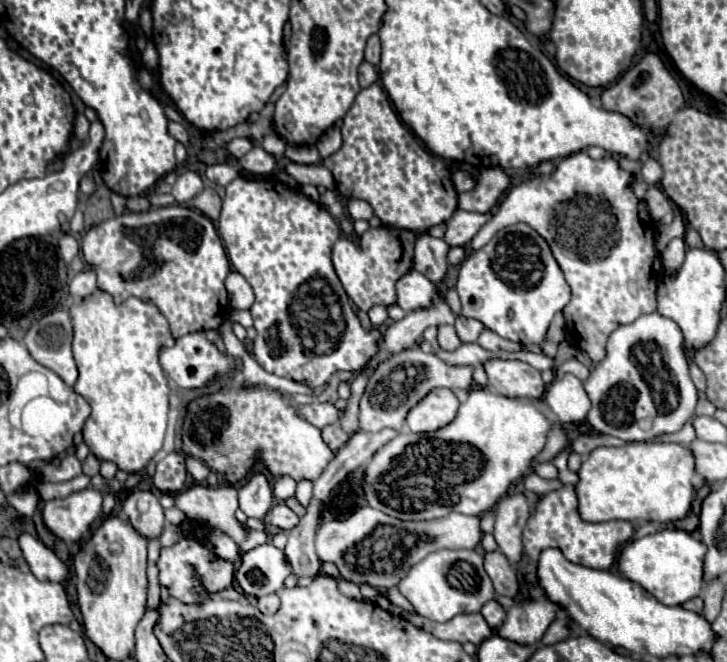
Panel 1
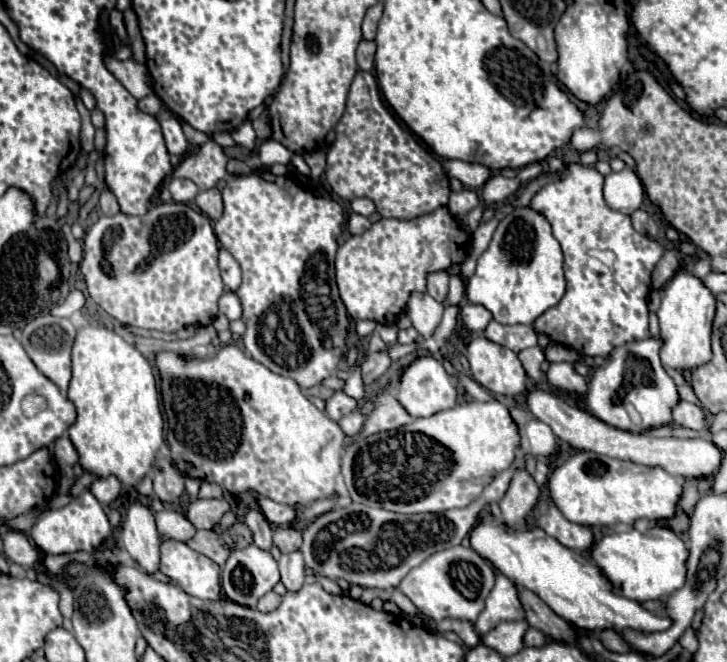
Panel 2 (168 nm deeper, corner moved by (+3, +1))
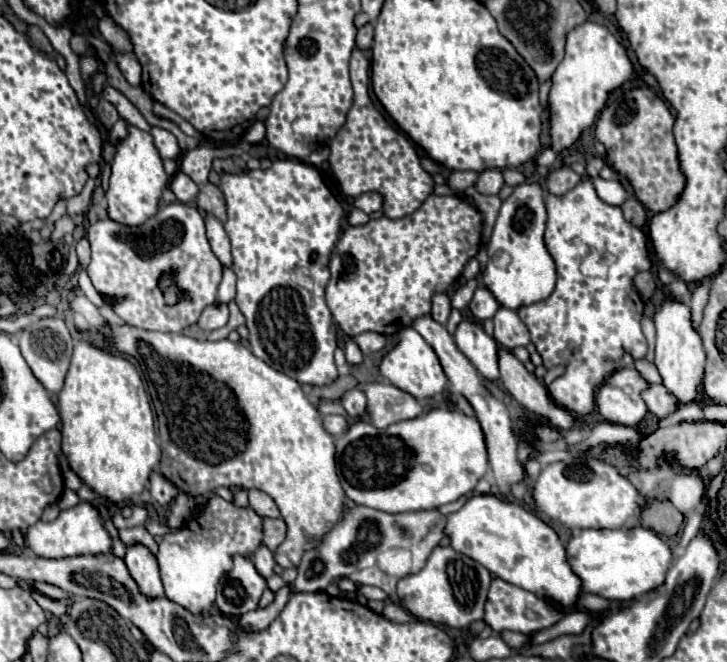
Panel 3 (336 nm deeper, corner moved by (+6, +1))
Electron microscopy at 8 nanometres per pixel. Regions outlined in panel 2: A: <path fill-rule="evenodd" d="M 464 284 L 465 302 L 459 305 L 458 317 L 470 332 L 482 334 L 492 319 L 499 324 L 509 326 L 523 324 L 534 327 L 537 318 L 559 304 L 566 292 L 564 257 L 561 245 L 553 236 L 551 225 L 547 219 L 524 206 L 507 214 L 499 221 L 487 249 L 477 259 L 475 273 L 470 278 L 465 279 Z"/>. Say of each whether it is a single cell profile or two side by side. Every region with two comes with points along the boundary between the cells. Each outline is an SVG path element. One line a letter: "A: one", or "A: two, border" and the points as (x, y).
A: two, border (465, 302), (482, 305), (492, 318)

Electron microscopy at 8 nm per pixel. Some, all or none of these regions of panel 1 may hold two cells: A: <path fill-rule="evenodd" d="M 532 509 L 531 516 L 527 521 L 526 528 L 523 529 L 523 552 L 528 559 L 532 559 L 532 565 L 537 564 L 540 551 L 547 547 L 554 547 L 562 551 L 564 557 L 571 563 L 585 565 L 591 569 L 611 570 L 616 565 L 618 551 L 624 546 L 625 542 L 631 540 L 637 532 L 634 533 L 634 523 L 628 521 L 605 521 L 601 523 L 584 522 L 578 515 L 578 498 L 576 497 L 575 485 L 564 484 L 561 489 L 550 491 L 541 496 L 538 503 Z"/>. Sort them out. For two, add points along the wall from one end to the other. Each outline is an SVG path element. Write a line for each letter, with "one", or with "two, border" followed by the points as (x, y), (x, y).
A: one

